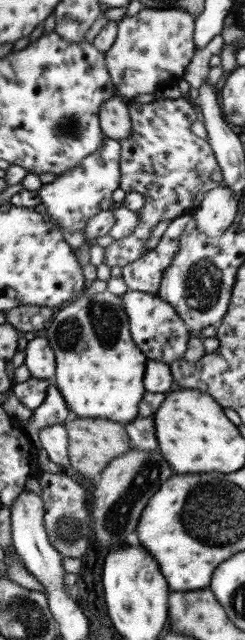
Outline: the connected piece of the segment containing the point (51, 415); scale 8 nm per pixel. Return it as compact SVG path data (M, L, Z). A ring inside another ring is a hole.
M49 383L46 388L45 398L42 403L32 410L30 419L23 423L25 433L30 442L39 450L38 432L42 426L54 425L55 423L63 423L71 417L70 411L64 398L56 389L55 384Z

